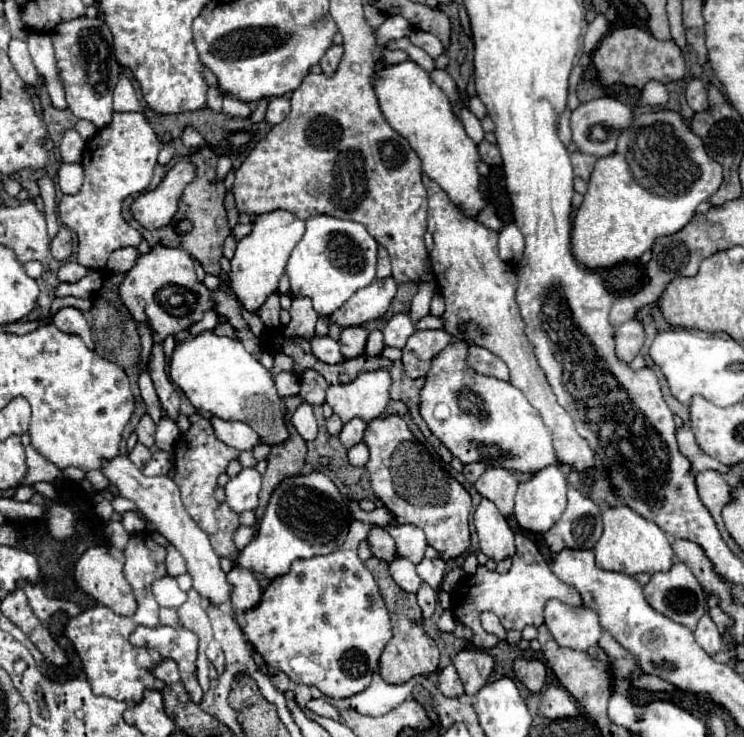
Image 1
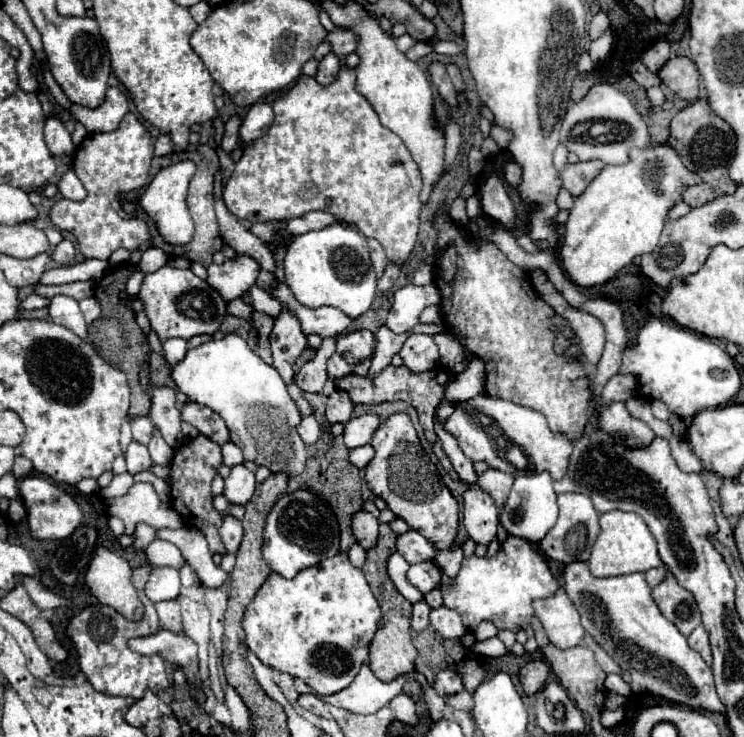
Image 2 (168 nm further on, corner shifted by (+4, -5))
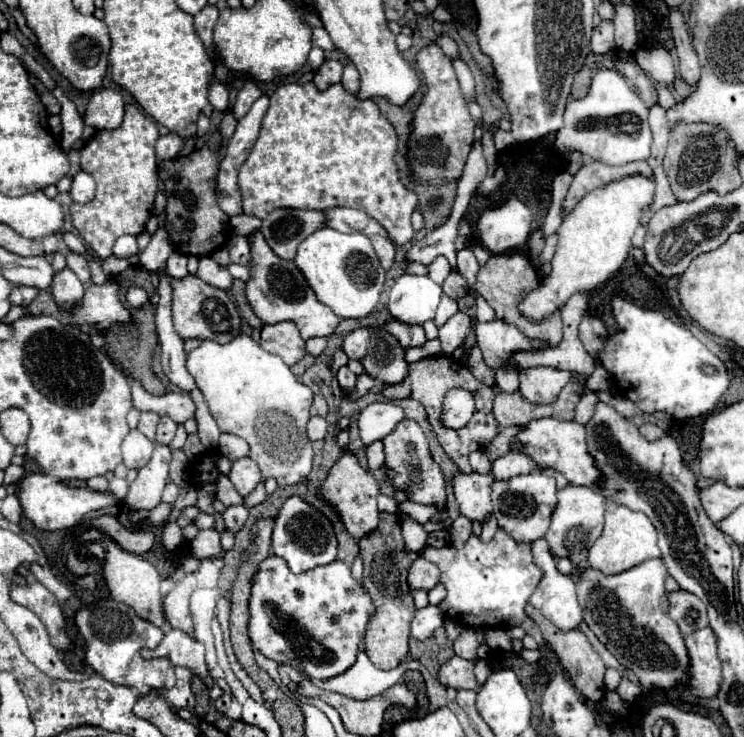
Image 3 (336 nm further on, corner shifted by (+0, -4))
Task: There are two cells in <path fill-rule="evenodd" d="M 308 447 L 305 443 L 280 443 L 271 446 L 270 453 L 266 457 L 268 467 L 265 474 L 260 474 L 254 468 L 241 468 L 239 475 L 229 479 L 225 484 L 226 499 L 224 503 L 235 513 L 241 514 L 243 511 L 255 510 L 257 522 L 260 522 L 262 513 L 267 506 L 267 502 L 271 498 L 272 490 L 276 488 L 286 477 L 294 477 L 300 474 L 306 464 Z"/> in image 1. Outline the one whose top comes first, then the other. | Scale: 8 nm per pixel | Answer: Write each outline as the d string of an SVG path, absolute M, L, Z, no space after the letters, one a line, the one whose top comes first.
M280 443L271 446L266 457L268 467L262 474L262 488L259 493L259 506L255 510L257 522L260 522L262 513L271 498L272 490L286 477L300 474L306 464L308 447L305 443Z
M241 468L239 475L225 484L224 503L235 513L256 510L259 506L259 493L262 488L262 474L254 468Z

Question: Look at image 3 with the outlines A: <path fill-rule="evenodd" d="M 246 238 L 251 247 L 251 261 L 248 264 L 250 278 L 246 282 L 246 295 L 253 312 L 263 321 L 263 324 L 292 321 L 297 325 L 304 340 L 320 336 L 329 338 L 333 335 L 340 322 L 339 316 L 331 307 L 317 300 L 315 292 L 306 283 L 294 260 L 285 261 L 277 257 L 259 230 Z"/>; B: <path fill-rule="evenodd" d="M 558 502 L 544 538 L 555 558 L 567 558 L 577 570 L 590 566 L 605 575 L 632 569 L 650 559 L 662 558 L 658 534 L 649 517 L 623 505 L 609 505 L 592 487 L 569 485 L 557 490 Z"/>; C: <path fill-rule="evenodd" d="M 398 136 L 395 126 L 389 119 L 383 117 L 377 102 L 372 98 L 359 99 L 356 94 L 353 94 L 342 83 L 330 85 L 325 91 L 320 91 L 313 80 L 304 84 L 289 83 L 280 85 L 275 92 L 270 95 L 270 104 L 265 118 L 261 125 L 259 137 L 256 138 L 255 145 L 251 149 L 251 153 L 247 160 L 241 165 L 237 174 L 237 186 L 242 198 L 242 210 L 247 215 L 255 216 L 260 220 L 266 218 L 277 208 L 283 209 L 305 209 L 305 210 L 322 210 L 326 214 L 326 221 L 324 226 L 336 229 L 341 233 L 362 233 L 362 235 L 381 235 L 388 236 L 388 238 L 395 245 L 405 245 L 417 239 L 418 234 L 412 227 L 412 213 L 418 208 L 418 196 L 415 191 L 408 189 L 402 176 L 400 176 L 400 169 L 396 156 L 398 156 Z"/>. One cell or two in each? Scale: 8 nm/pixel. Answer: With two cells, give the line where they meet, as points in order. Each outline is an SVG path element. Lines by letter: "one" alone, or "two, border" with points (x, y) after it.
A: one
B: two, border (609, 505), (603, 513), (602, 532), (587, 553), (588, 565)
C: two, border (324, 212), (335, 205), (349, 205), (361, 208), (378, 223), (386, 235)

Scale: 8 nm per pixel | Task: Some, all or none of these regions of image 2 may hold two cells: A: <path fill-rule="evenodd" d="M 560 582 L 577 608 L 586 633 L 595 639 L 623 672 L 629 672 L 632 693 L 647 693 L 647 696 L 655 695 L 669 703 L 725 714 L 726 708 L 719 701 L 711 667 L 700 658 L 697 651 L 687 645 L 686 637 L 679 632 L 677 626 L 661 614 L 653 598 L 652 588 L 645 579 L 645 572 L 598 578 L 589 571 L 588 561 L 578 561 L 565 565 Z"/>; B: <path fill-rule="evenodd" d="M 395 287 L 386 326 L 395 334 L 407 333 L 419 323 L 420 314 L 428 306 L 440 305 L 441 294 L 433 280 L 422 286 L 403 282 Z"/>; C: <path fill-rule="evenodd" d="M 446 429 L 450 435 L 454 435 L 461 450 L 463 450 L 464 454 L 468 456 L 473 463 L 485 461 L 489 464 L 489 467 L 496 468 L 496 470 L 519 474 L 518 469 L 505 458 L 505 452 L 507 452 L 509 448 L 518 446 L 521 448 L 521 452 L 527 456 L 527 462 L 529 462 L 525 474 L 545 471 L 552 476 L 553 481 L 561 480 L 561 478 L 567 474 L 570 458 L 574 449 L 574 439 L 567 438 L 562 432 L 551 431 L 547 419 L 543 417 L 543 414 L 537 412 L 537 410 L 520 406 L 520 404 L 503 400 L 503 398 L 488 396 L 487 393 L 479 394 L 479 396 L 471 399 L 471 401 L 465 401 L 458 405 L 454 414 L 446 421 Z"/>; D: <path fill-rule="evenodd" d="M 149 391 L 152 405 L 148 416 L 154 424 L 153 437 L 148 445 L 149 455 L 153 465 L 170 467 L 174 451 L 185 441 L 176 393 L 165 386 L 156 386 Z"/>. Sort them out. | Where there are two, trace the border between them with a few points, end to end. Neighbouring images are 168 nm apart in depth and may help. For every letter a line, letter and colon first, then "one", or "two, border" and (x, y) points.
A: one
B: one
C: one
D: two, border (154, 429), (158, 431), (160, 436), (174, 450)

